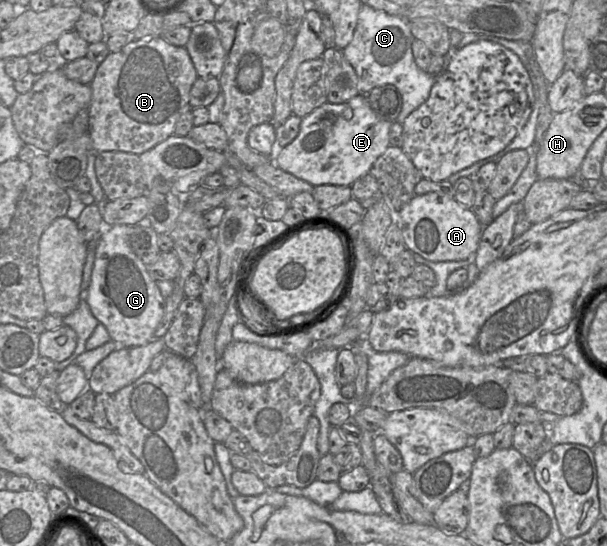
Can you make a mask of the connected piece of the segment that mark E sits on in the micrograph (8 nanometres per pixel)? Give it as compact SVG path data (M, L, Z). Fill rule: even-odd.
M358 94L340 104L325 102L302 118L296 138L283 148L277 148L271 158L276 166L312 186L351 186L369 173L376 159L389 147L389 130L392 122L378 118L370 108L366 95Z

